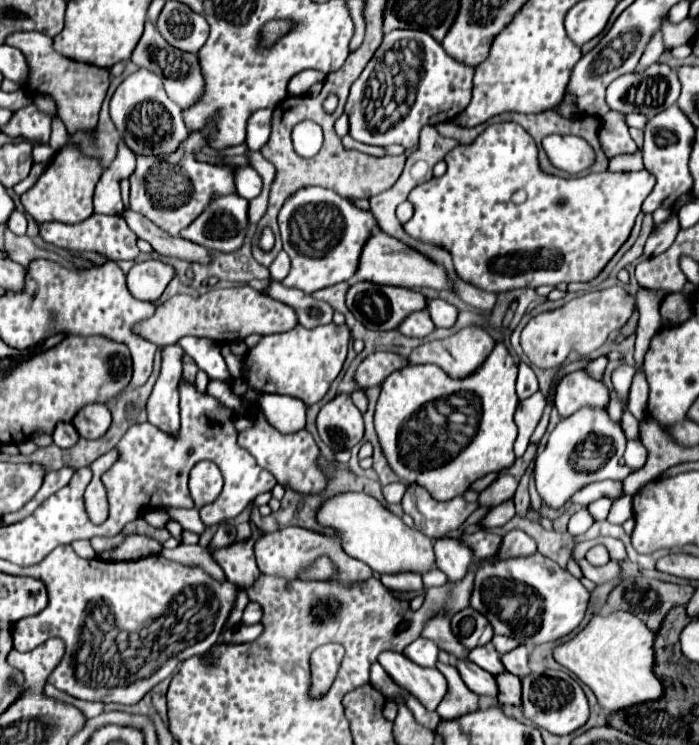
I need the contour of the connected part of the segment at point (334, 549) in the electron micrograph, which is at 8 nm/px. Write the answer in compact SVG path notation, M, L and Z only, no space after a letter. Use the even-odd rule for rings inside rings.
M285 527L273 533L263 535L261 539L255 541L255 557L257 557L257 567L261 573L265 575L279 575L285 579L297 579L297 573L305 567L309 567L319 555L327 555L339 569L339 573L333 579L339 581L349 581L349 583L357 583L357 581L365 581L371 577L371 567L367 567L363 561L357 561L353 557L349 557L341 545L339 545L339 537L325 537L321 533L315 531L307 531L301 527Z

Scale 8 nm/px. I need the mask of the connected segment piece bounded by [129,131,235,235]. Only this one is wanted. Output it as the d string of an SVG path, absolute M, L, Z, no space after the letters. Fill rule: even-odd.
M189 133L187 141L169 157L137 157L137 169L129 177L131 179L131 209L153 221L157 227L171 235L179 235L189 223L197 219L197 215L209 205L213 193L233 193L233 171L229 167L215 167L209 163L199 163L193 155L207 145L203 133Z

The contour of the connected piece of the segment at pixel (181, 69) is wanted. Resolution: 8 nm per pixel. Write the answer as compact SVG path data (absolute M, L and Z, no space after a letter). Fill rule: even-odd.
M147 19L145 21L145 31L131 55L131 61L141 67L141 69L149 69L155 75L159 75L165 83L165 91L169 95L169 99L173 99L181 109L187 109L195 103L195 99L201 97L203 93L203 75L201 75L201 67L197 61L197 55L193 53L185 53L179 51L175 47L171 47L157 31L157 27Z

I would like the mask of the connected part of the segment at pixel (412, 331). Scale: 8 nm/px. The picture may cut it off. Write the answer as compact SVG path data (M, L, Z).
M413 311L411 315L407 315L407 319L399 327L399 331L407 337L425 337L433 329L435 325L431 323L431 317L427 311Z

